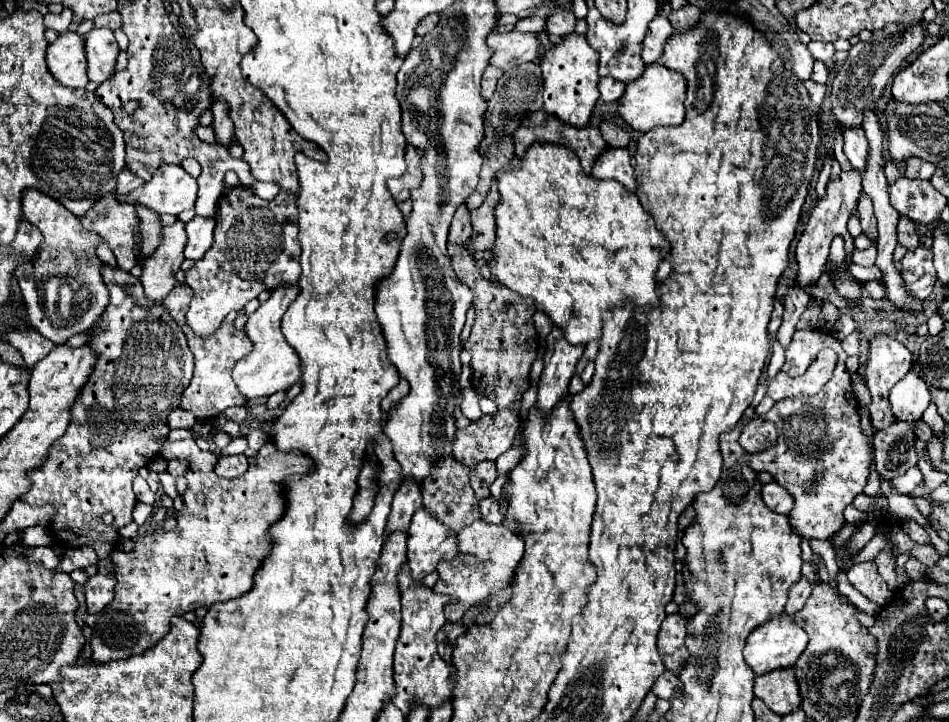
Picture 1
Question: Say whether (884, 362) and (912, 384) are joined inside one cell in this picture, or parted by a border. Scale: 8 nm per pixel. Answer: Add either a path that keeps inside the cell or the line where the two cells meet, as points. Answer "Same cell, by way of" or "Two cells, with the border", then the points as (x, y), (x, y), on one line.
Two cells, with the border (896, 421), (890, 409), (889, 394), (891, 388), (912, 371)

